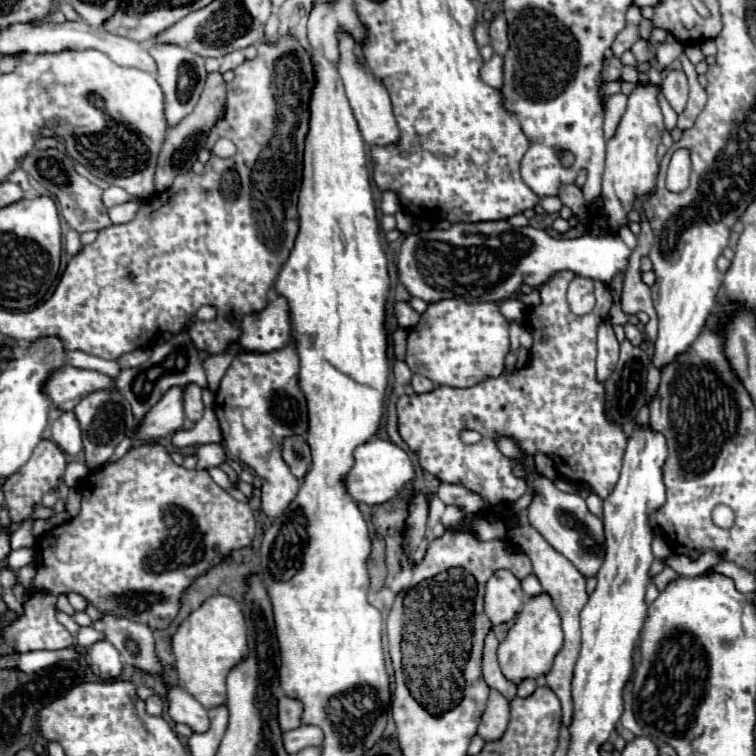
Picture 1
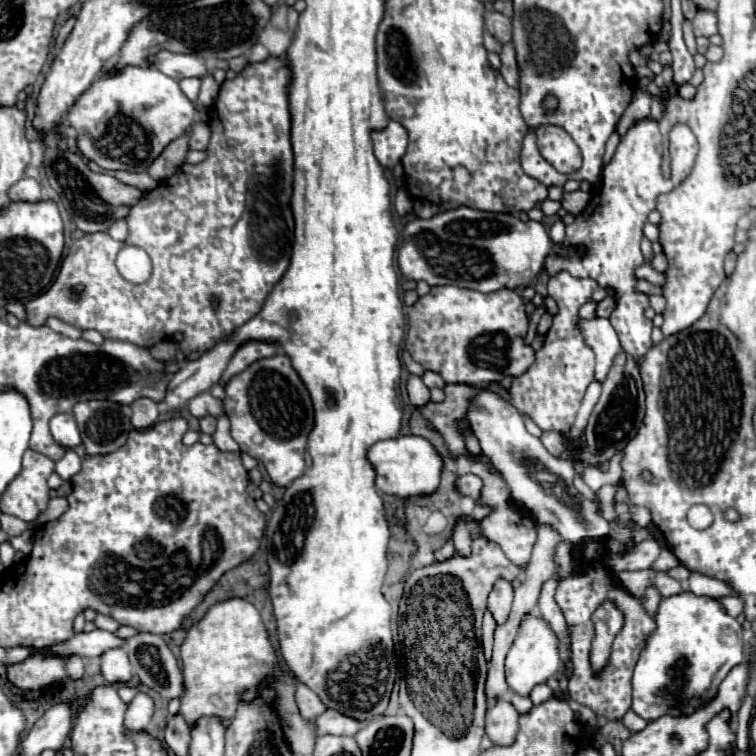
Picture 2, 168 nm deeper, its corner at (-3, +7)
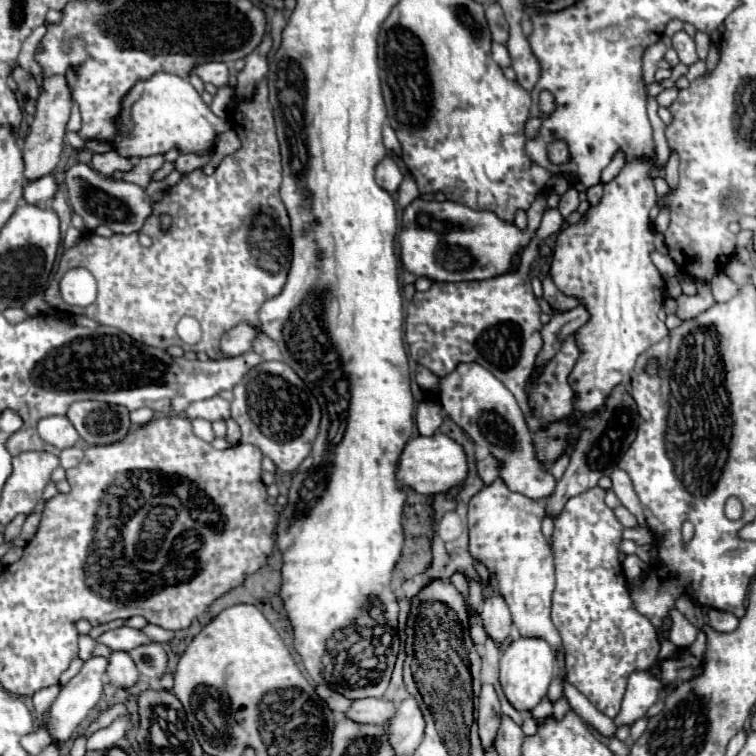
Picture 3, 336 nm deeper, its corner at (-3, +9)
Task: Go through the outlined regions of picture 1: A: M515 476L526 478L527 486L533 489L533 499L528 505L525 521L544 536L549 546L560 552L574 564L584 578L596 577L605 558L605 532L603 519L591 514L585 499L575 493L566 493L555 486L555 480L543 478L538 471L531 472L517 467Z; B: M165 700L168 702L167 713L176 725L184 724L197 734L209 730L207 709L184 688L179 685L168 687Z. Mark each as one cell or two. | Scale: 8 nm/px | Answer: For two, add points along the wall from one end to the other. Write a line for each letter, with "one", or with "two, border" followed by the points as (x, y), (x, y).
A: one
B: one

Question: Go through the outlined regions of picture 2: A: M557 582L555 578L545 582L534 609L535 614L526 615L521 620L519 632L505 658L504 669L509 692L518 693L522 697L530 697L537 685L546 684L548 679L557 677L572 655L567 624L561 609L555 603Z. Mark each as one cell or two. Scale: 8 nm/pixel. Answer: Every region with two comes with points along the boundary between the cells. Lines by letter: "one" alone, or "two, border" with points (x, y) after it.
A: two, border (534, 614), (540, 616), (554, 632), (558, 640), (558, 657), (563, 666)

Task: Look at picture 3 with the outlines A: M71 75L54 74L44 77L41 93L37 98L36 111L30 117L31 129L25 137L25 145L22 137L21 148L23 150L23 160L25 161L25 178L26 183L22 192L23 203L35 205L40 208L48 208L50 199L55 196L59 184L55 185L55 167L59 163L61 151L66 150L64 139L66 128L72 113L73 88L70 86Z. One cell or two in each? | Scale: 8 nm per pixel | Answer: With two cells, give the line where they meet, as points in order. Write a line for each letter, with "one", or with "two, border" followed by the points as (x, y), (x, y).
A: two, border (54, 173), (45, 174), (39, 178), (27, 181)

